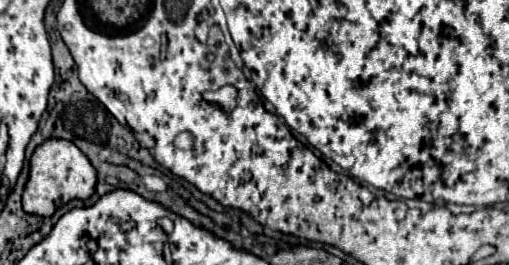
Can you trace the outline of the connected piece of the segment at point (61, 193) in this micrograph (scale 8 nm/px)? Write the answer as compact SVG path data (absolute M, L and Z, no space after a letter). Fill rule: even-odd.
M47 139L31 155L29 179L23 189L23 211L51 217L57 209L57 199L67 203L71 199L85 199L95 191L95 169L89 159L67 139Z

